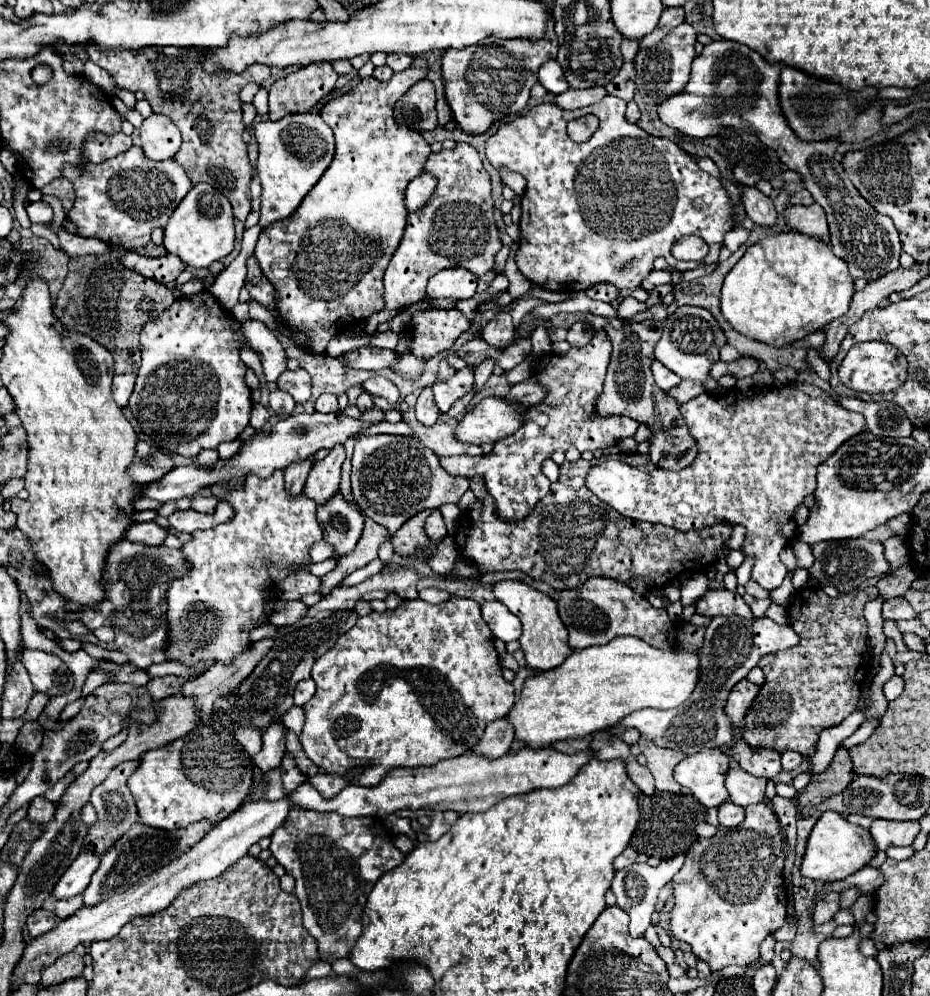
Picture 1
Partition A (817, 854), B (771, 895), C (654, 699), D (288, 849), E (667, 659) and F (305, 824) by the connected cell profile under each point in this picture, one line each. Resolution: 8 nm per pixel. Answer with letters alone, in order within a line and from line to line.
A
B
C E
D F

